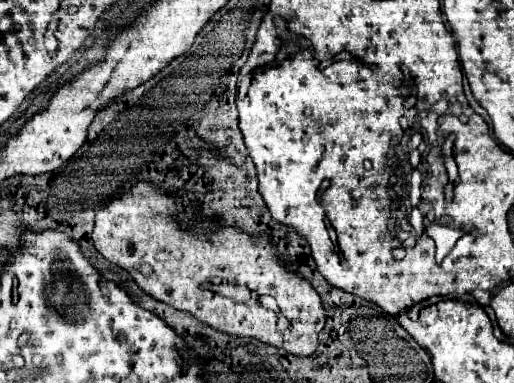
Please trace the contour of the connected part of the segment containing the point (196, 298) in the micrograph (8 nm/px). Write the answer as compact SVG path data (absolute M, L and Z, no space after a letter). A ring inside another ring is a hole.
M140 182L136 184L130 192L122 194L120 198L116 198L114 202L110 202L106 206L106 210L100 210L96 214L96 226L94 226L94 246L96 250L110 260L112 264L128 270L132 274L132 278L136 280L136 284L148 292L150 296L154 296L160 302L166 302L178 310L190 312L192 316L196 316L200 322L226 332L230 336L252 336L258 338L264 344L276 346L276 348L284 348L290 354L296 356L304 356L304 354L314 354L316 346L318 346L318 334L324 328L324 308L320 302L320 296L316 294L316 290L300 276L290 274L288 270L284 270L278 262L278 252L270 246L268 238L252 238L242 234L236 228L230 226L222 226L222 230L218 228L216 232L194 232L194 230L182 230L176 224L176 209L174 198L170 198L170 194L162 194L158 192L152 184L148 182ZM202 284L236 284L236 286L246 286L250 288L250 292L254 296L258 294L270 294L276 298L280 312L292 322L288 330L278 330L276 328L276 314L272 310L262 308L256 302L234 302L228 300L212 290L204 290Z

